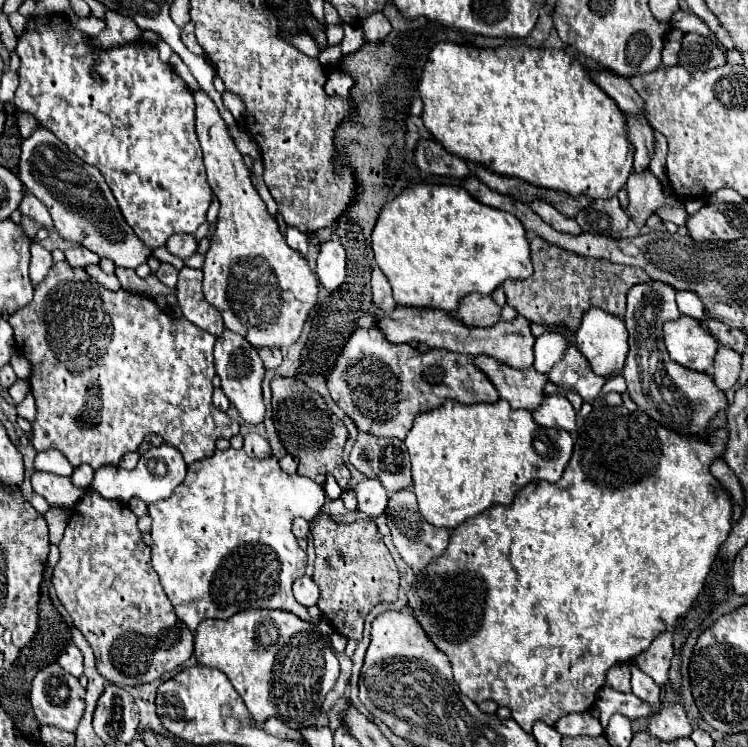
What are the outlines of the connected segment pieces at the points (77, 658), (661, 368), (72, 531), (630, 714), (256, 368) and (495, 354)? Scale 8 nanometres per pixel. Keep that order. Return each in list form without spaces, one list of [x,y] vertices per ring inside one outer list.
[[[68,644],[66,648],[64,648],[64,652],[60,654],[60,658],[58,658],[58,664],[66,670],[66,672],[70,672],[72,676],[82,676],[82,652],[74,646],[74,644]]]
[[[654,280],[650,284],[638,284],[628,292],[624,322],[630,332],[630,352],[622,376],[628,382],[628,392],[634,404],[644,410],[652,420],[682,436],[702,438],[708,436],[712,418],[726,410],[728,400],[726,394],[716,388],[710,374],[682,368],[680,364],[674,364],[670,356],[666,356],[666,346],[662,342],[662,324],[666,320],[680,318],[674,294],[674,288]]]
[[[88,490],[88,494],[72,508],[64,538],[58,548],[60,560],[52,572],[54,590],[62,606],[72,616],[74,626],[92,646],[98,672],[110,684],[134,686],[154,682],[192,656],[194,636],[186,624],[178,620],[168,596],[164,594],[158,574],[150,564],[150,548],[142,542],[140,530],[136,526],[136,514],[128,508],[128,504],[106,500],[98,496],[98,492]]]
[[[604,686],[598,692],[596,708],[600,711],[599,720],[603,730],[606,729],[612,714],[622,714],[628,720],[636,720],[636,718],[644,718],[644,716],[652,714],[650,708],[646,708],[646,704],[638,702],[638,698],[634,694],[620,694],[620,692],[614,692],[608,686]]]
[[[224,330],[216,338],[214,346],[214,364],[216,364],[216,374],[222,378],[222,390],[228,396],[228,400],[236,406],[240,418],[248,424],[262,424],[264,420],[264,402],[262,402],[262,378],[264,378],[264,364],[258,356],[258,350],[244,340],[242,336]]]
[[[372,306],[368,310],[370,316],[376,318],[376,328],[386,336],[392,344],[402,342],[424,342],[432,348],[444,348],[458,354],[478,356],[486,354],[490,358],[496,358],[512,368],[532,368],[534,366],[534,334],[530,330],[530,322],[524,316],[516,316],[512,322],[498,322],[490,328],[462,328],[458,320],[454,320],[448,312],[436,310],[436,308],[408,308],[398,306],[394,312],[386,314],[380,308]]]

